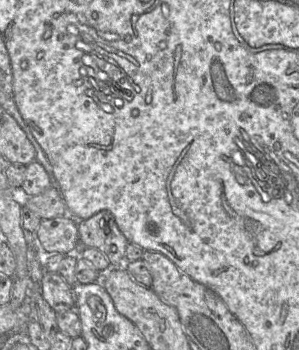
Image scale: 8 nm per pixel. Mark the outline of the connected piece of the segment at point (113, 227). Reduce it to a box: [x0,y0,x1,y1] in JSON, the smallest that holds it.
[77,210,128,269]

